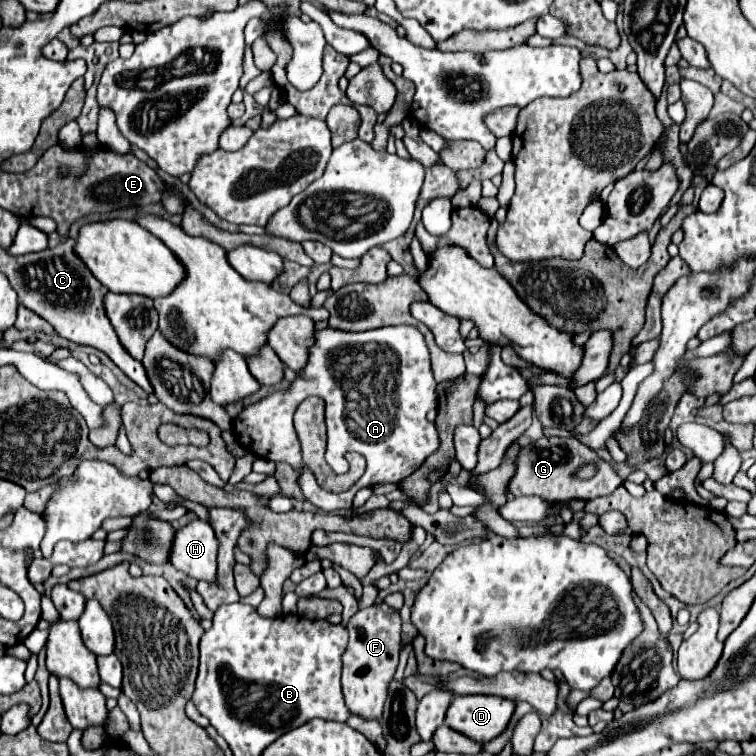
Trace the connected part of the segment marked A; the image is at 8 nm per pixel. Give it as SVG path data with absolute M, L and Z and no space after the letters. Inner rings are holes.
M390 326L390 328L378 328L368 332L344 332L334 328L324 328L316 332L316 340L312 348L308 350L308 364L296 374L296 380L290 384L290 388L276 390L268 396L264 396L260 402L254 402L246 406L236 418L234 418L234 436L236 440L254 456L270 460L274 464L286 462L298 472L298 484L302 488L302 494L306 500L316 504L320 510L332 512L332 510L350 510L352 498L360 488L368 488L374 484L398 484L400 480L408 478L412 472L416 472L424 460L434 454L440 446L436 428L432 422L426 420L426 414L430 408L436 406L436 380L432 376L430 356L424 342L424 336L414 326ZM308 396L320 396L326 402L326 426L328 426L328 446L326 446L326 462L336 474L348 472L348 462L344 460L346 452L360 452L366 458L366 472L364 476L346 492L332 494L318 486L312 470L304 468L300 440L294 430L294 412L302 400Z

